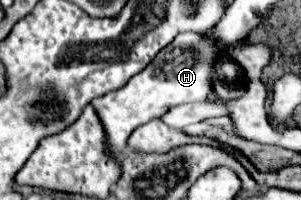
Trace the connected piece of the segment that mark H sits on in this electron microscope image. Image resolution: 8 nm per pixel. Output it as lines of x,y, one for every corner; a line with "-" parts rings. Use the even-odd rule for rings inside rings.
187,32
179,34
169,46
165,46
145,70
141,70
137,76
133,76
125,88
119,88
117,92
109,92
105,96
99,96
91,102
95,108
103,128
105,128
105,146
107,154
111,158
119,158
121,152
127,146
127,138
131,132
153,120
161,118
169,108
187,104
187,102
201,102
207,98
211,82
209,82
209,66
213,64
215,56
223,50
221,42
211,42
203,34

